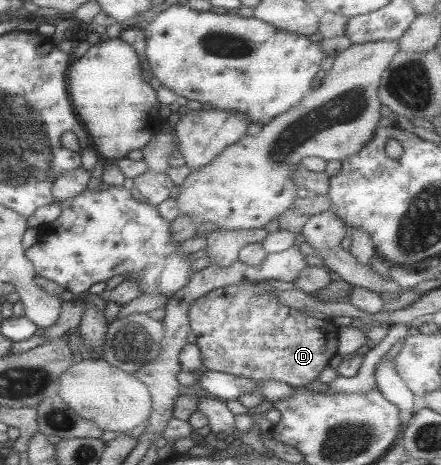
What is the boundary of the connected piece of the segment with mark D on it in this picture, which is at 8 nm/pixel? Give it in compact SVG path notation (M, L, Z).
M264 281L238 282L208 291L192 301L187 308L189 333L196 337L194 346L200 351L202 368L244 377L257 386L237 400L248 409L260 404L261 398L257 390L264 381L283 382L291 387L302 388L315 380L336 353L338 327L330 319L308 317L302 312L278 304L273 297L273 290Z

